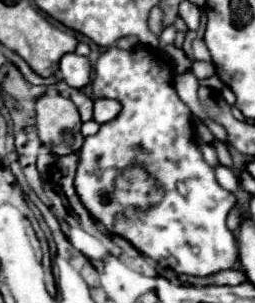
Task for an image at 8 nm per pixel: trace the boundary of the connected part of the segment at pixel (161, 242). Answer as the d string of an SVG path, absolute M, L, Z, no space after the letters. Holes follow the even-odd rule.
M139 44L133 50L109 48L105 50L97 64L95 64L95 98L115 98L123 104L119 118L103 124L95 136L85 138L85 144L79 152L79 168L75 176L75 190L87 206L87 210L101 220L109 232L129 240L139 252L147 254L149 258L161 262L163 266L173 268L177 274L191 274L191 276L209 276L219 270L227 270L235 266L237 260L237 242L233 232L227 228L227 214L235 206L235 196L219 186L215 178L215 170L203 160L195 134L191 134L191 110L181 102L173 86L175 74L171 66L153 52L149 46ZM143 158L141 168L155 180L159 188L165 192L165 202L149 206L145 210L137 210L131 214L119 212L117 216L117 202L113 198L115 190L114 167L118 162Z

